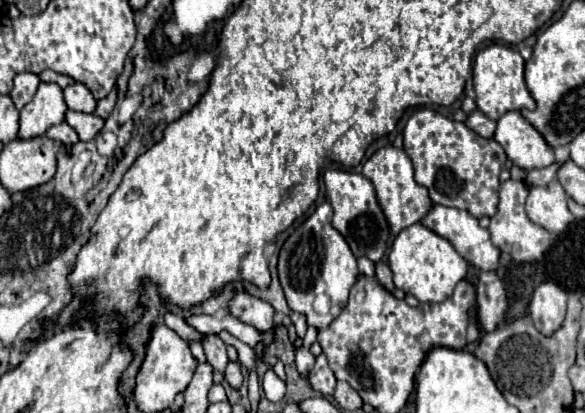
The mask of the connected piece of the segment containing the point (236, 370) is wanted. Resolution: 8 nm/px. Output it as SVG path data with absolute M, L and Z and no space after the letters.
M230 360L224 374L226 374L226 380L228 380L230 386L240 388L240 384L242 384L242 374L240 374L240 364L238 364L238 362L232 362L232 360Z

